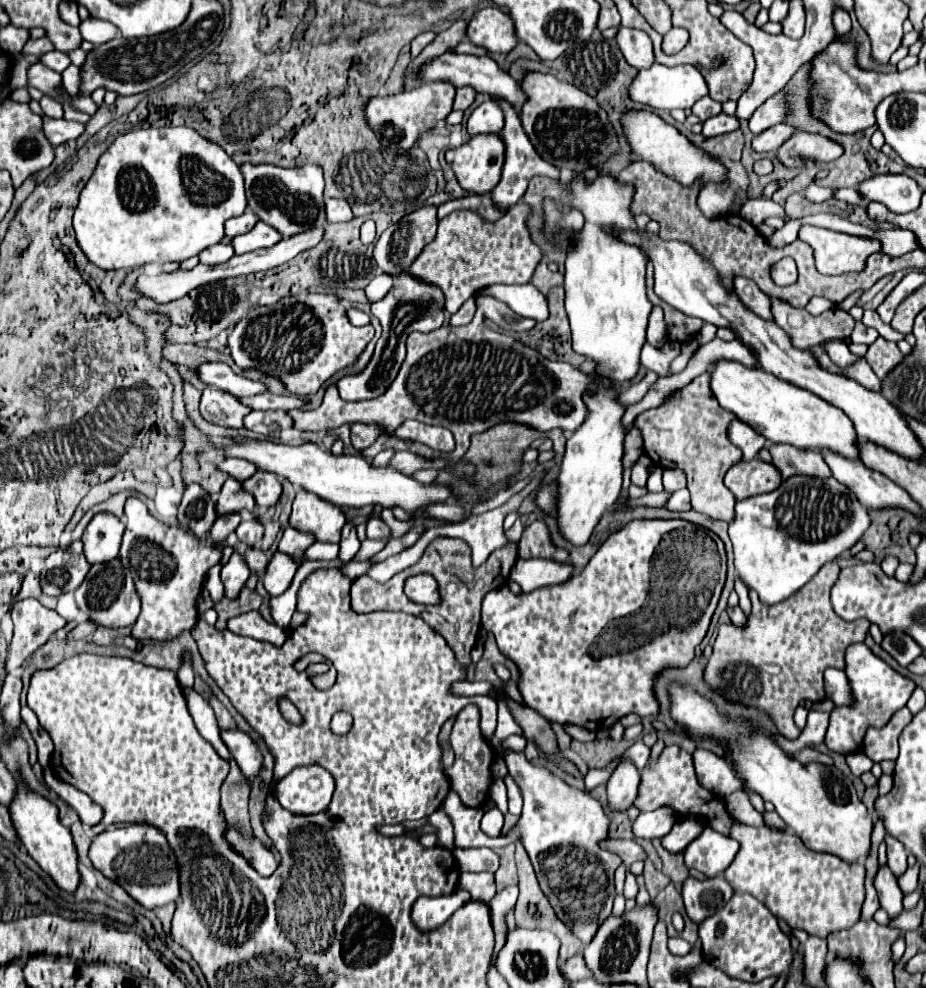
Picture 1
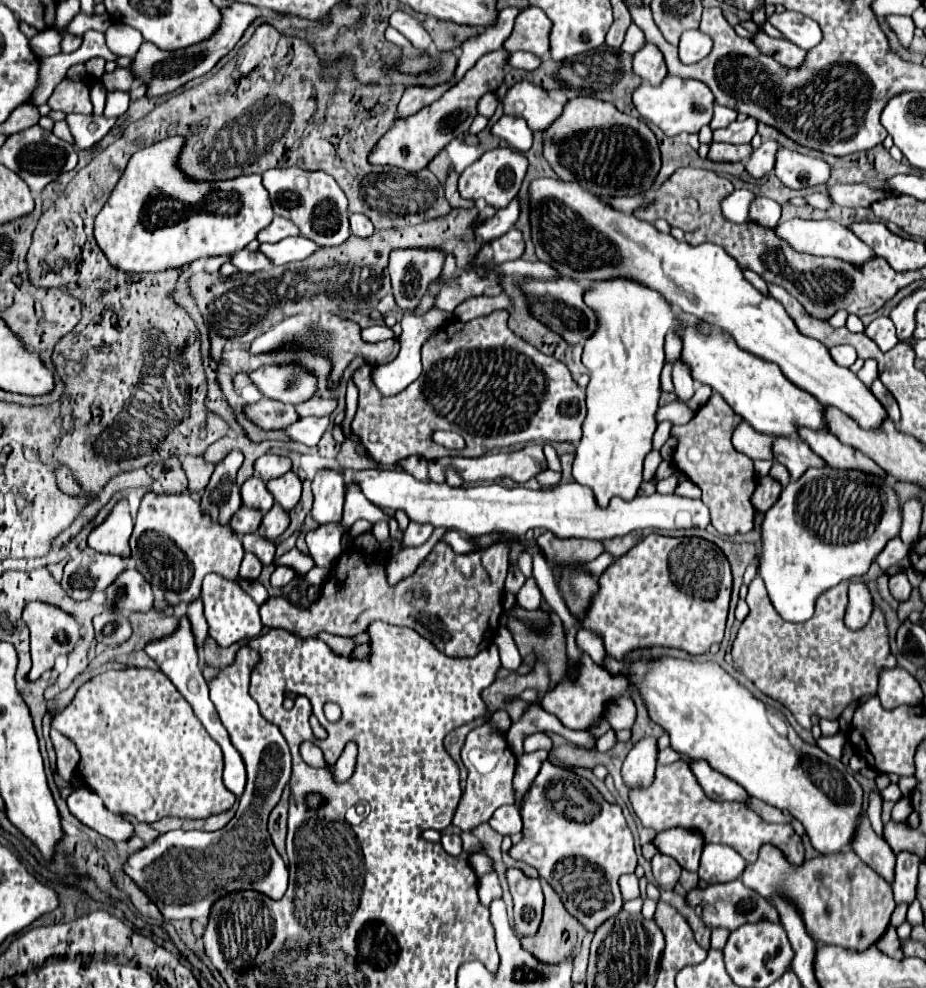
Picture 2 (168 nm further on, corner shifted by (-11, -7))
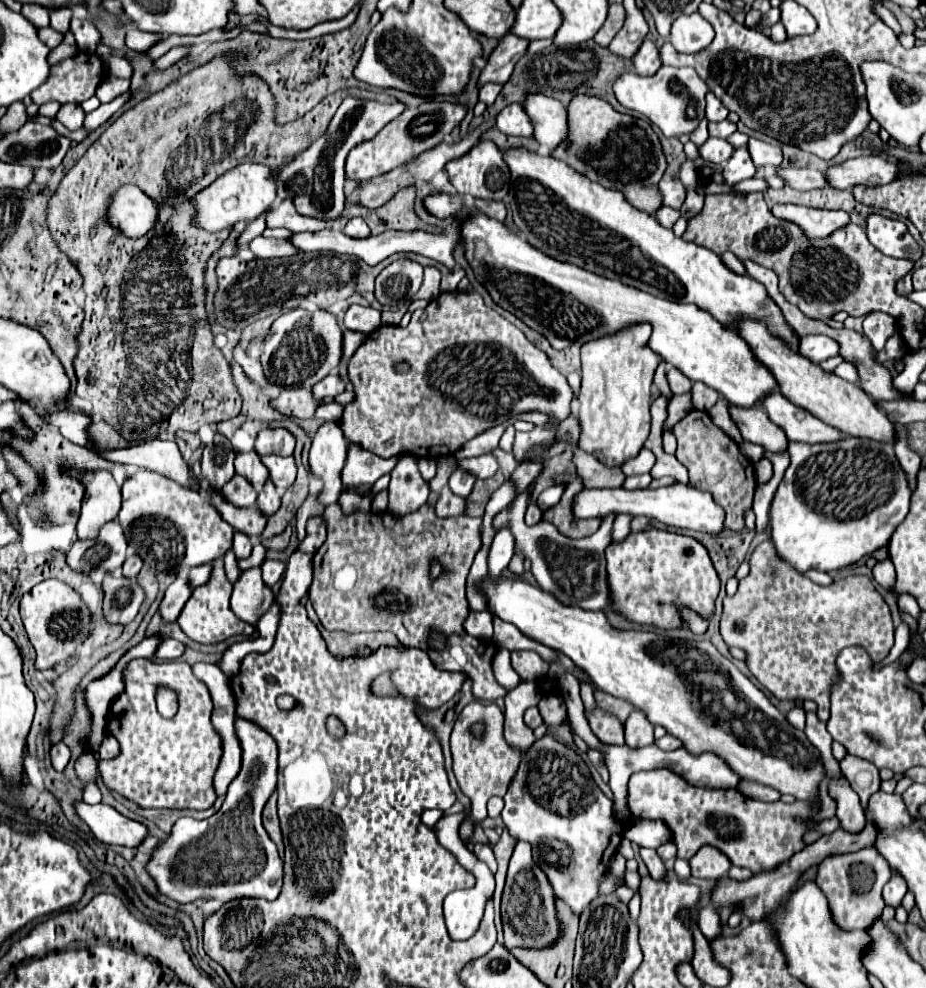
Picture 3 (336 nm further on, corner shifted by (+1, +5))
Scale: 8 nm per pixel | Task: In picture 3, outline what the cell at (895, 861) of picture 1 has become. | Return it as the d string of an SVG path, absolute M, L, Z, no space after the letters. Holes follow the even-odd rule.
M891 871L891 879L889 883L883 887L883 897L885 897L885 903L891 905L891 907L899 907L903 895L907 893L907 885L903 883L901 875L897 871Z

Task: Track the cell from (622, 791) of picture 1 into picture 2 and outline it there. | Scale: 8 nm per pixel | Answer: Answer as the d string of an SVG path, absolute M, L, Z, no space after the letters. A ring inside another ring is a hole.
M643 737L641 741L635 743L635 747L629 751L623 763L623 779L631 789L647 787L651 785L651 779L655 775L655 767L657 767L657 739Z

